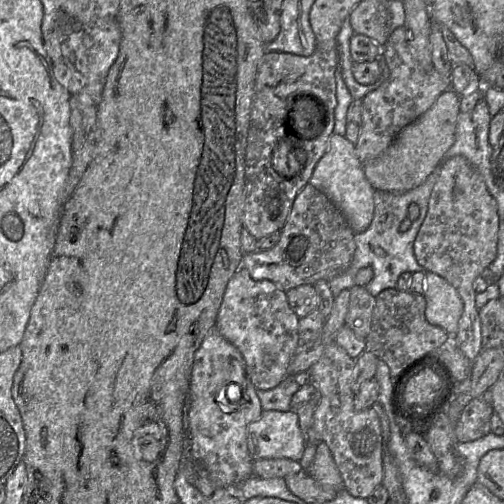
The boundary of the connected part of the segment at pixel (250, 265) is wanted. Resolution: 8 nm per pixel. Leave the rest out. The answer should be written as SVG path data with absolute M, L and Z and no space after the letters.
M308 183L296 196L280 230L280 240L268 250L243 255L241 267L255 280L269 280L284 291L300 285L330 281L344 273L354 256L355 233L339 209L319 189Z

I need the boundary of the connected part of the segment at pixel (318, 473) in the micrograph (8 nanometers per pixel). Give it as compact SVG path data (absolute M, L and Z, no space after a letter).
M325 442L317 444L314 459L306 472L319 483L330 486L337 492L345 489L344 481Z

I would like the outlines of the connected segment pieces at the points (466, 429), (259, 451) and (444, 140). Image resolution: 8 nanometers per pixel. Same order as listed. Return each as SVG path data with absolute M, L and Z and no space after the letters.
M481 398L471 400L463 409L455 434L460 443L472 442L491 433L494 409Z
M296 410L286 412L264 411L262 416L249 424L247 445L254 460L285 458L300 461L307 446L306 439L299 426Z
M452 87L444 91L430 109L400 131L384 152L364 164L365 176L375 190L406 192L426 181L455 142L460 100Z

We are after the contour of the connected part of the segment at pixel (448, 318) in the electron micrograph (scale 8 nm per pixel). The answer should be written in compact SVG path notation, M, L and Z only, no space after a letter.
M433 272L425 273L426 319L455 336L464 310L462 299L446 279Z

